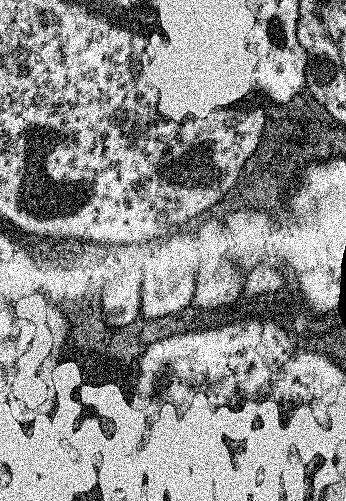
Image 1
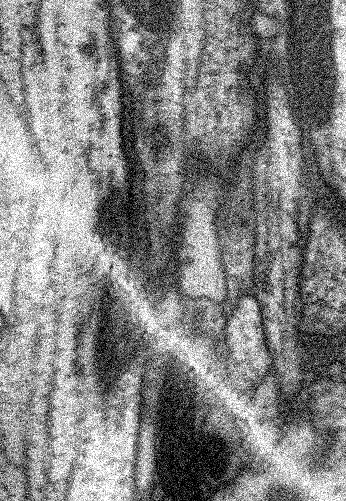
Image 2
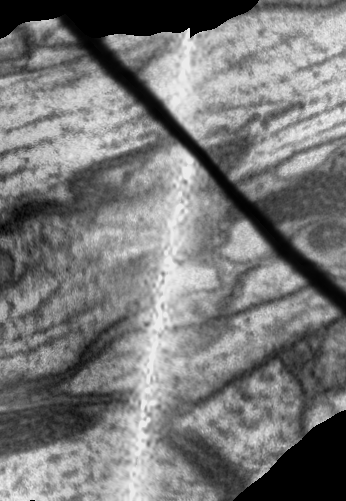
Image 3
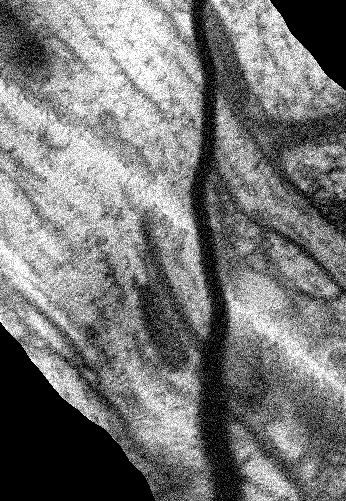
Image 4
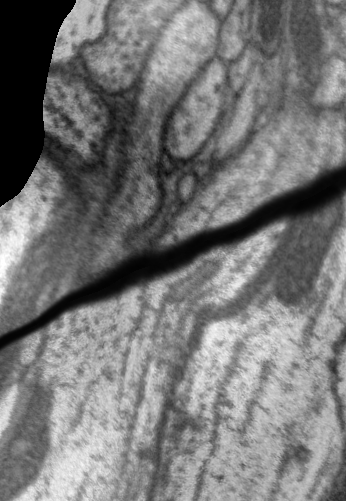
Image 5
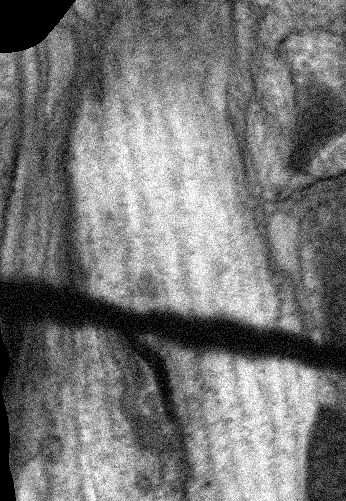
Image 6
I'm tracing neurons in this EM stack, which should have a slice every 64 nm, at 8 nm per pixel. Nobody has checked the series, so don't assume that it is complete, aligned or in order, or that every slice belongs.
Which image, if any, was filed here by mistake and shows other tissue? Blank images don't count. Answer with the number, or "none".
1

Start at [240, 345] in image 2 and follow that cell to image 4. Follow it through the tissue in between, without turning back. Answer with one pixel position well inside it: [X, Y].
[297, 267]

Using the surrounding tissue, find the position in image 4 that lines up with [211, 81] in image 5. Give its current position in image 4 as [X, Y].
[331, 290]

